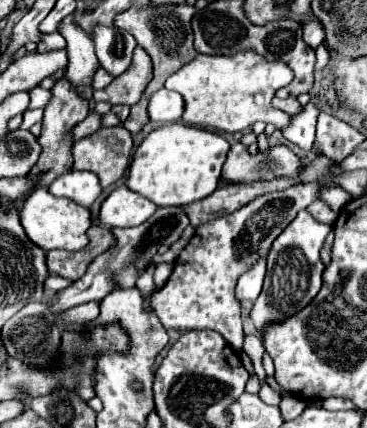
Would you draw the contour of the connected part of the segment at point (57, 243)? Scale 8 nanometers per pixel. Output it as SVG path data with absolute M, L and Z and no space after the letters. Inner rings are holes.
M37 187L23 203L21 211L19 211L19 217L21 217L21 225L27 233L27 237L37 245L41 247L43 251L49 251L49 249L67 249L67 251L79 251L83 249L89 241L87 241L87 235L85 231L89 229L91 225L91 215L89 215L89 209L73 203L71 199L65 199L65 197L53 197L45 187Z

